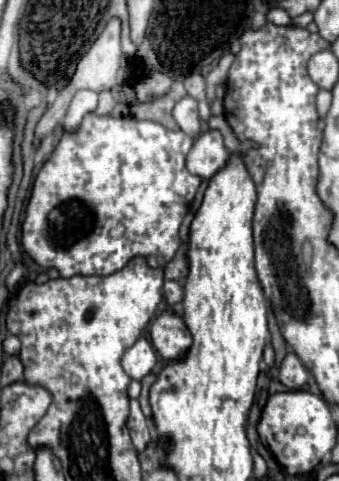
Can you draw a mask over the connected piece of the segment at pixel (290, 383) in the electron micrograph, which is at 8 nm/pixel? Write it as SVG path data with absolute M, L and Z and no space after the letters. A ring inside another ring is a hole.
M290 350L280 366L280 374L278 380L290 388L290 390L298 390L308 382L308 370L304 368L304 364L300 362L300 358Z

